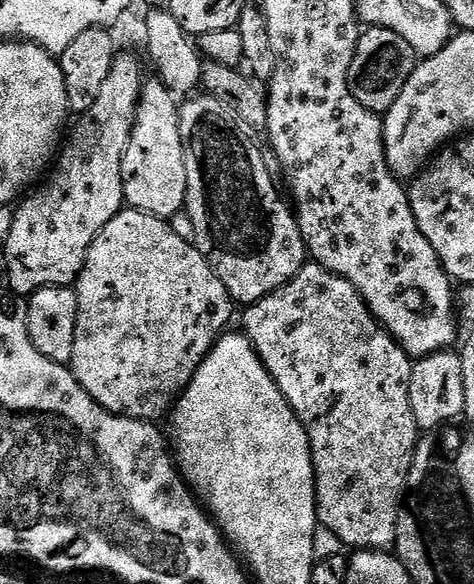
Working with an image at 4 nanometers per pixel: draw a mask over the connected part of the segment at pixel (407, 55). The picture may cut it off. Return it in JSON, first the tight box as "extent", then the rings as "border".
{"extent":[349,28,418,115],"border":[[[366,28],[361,38],[357,40],[357,50],[351,59],[349,68],[351,95],[355,95],[355,99],[359,99],[359,103],[363,103],[363,107],[367,107],[371,112],[384,115],[389,112],[395,99],[399,99],[399,91],[403,91],[407,79],[418,64],[416,51],[411,47],[411,43],[407,43],[407,39],[403,39],[403,35],[390,29]]]}

